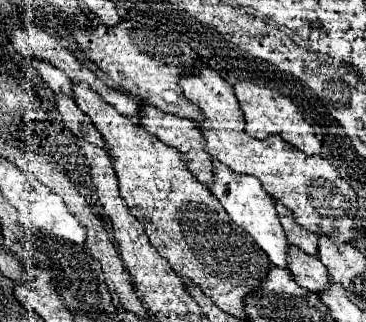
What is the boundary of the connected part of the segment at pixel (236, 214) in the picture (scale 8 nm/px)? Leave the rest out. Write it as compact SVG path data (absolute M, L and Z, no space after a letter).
M215 157L211 161L213 161L213 169L211 169L213 183L209 185L209 191L213 193L213 197L219 199L221 205L225 207L225 211L229 213L229 217L255 239L255 243L267 253L267 257L271 259L273 265L287 267L287 247L289 247L289 241L287 241L287 237L285 237L285 233L281 229L273 197L263 191L261 181L257 177L237 175L235 171L231 171L227 165L223 165Z

